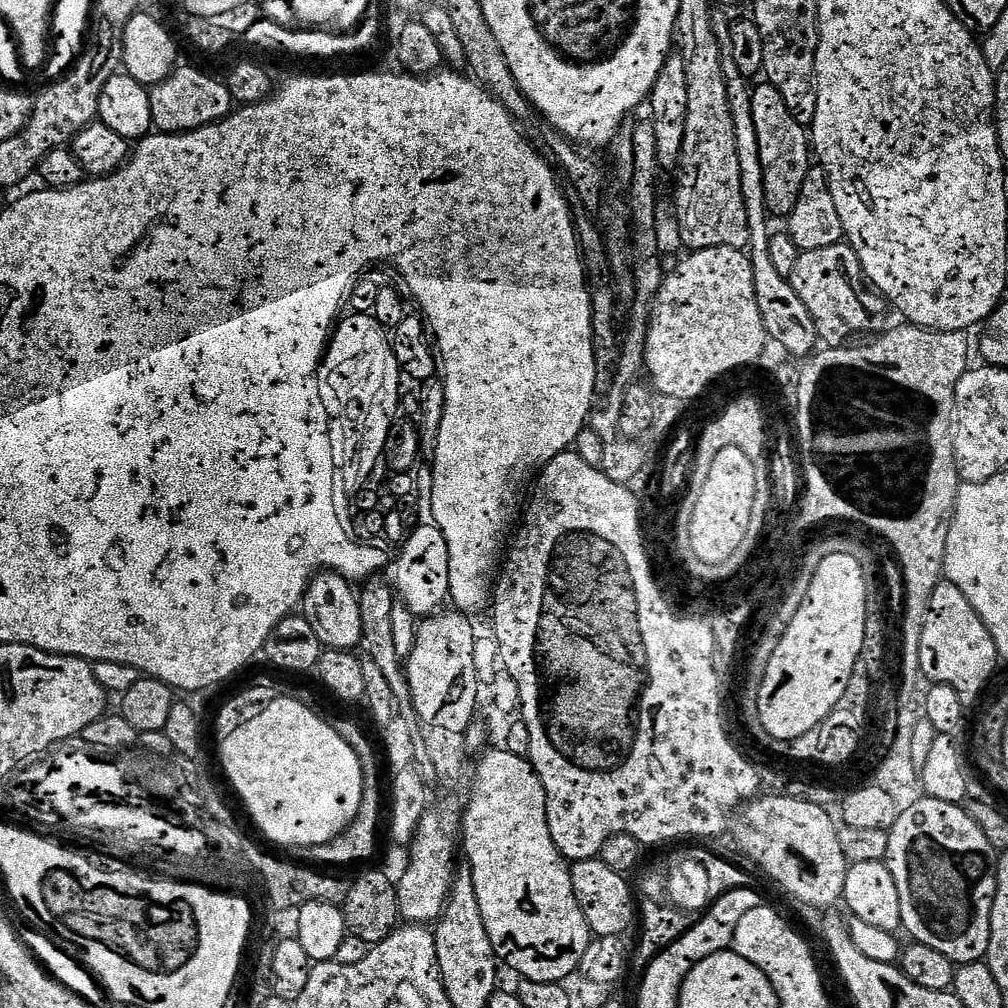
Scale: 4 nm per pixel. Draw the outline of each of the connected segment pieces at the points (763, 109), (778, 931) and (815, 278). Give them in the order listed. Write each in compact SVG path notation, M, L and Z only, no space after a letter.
M761 82L753 87L754 125L758 134L758 152L761 154L762 174L765 176L766 206L773 217L786 218L798 202L802 182L810 167L810 136L805 125L799 124L786 110L782 94L772 84Z
M761 906L750 910L750 914L745 914L742 922L738 922L738 930L734 932L732 939L732 948L741 956L746 958L746 962L750 962L754 966L758 966L758 970L762 970L762 974L766 974L766 978L774 986L776 996L780 999L780 1006L788 1004L788 996L798 993L798 984L796 980L790 982L788 974L790 974L790 964L798 964L798 960L808 960L814 955L813 949L808 948L808 944L775 912L772 908Z
M847 242L799 253L790 271L790 281L794 292L810 312L819 339L827 347L842 348L851 341L848 340L851 336L872 338L887 332L890 327L888 301L865 276L858 254Z

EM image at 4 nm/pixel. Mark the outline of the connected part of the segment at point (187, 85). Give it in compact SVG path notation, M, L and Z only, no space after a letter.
M177 67L172 75L149 91L152 123L161 133L193 132L231 116L234 101L223 79L215 80L196 68Z

